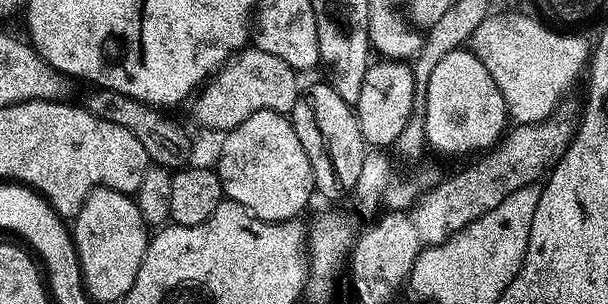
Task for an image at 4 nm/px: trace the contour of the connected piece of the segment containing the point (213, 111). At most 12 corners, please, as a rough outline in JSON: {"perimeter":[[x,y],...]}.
{"perimeter":[[248,46],[202,90],[220,134],[258,114],[291,113],[297,69]]}

